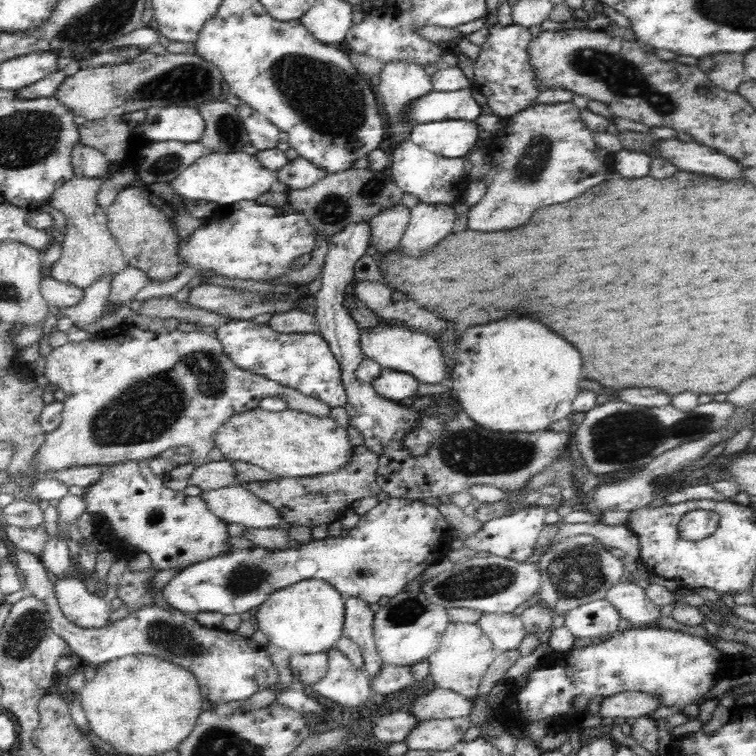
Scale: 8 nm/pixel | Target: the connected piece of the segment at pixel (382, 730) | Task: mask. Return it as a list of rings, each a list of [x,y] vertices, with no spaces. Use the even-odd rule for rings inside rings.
[[[398,710],[398,712],[386,714],[378,720],[372,720],[372,724],[368,724],[368,728],[379,741],[385,743],[404,742],[406,736],[409,736],[421,721],[408,711]]]

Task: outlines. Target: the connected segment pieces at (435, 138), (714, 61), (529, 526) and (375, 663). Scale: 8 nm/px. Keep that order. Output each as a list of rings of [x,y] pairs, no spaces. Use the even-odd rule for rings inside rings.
[[[442,119],[417,124],[410,140],[442,158],[462,158],[476,146],[480,131],[476,121]]]
[[[721,53],[703,57],[697,68],[709,76],[709,80],[723,90],[737,93],[740,84],[747,79],[744,67],[745,54]]]
[[[539,505],[517,507],[509,515],[489,520],[486,524],[483,524],[480,533],[464,538],[464,542],[474,551],[489,552],[492,556],[524,562],[535,551],[539,534],[544,526],[546,526],[544,524],[544,516],[546,516],[549,510],[549,506]]]
[[[344,596],[343,600],[345,603],[343,636],[353,640],[360,647],[365,663],[363,669],[372,680],[384,666],[375,648],[373,631],[375,613],[370,610],[369,604],[357,596]]]

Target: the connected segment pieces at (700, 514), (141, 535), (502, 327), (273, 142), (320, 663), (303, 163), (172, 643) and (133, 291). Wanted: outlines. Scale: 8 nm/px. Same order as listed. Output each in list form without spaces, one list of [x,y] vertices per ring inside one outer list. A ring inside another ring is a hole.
[[[690,510],[678,523],[678,532],[682,540],[704,540],[712,536],[720,525],[720,515],[714,510]]]
[[[138,460],[138,461],[126,461],[126,462],[116,462],[116,464],[110,465],[98,465],[98,467],[102,467],[102,476],[98,478],[94,482],[94,484],[90,484],[90,486],[86,486],[86,493],[82,495],[82,499],[86,501],[86,512],[92,515],[96,523],[96,537],[102,540],[107,545],[107,550],[112,551],[117,556],[122,556],[124,549],[123,545],[131,545],[134,547],[134,553],[144,552],[150,555],[150,559],[152,559],[153,567],[155,570],[167,570],[180,567],[180,570],[187,568],[188,566],[192,566],[192,564],[198,564],[198,562],[202,562],[202,560],[216,558],[218,555],[228,554],[228,552],[233,551],[234,548],[231,548],[229,544],[230,535],[228,535],[228,524],[224,523],[224,521],[220,520],[220,517],[212,514],[208,508],[205,507],[204,501],[199,496],[187,496],[184,491],[174,491],[162,485],[162,481],[164,476],[159,477],[156,475],[150,466],[148,465],[149,460]]]
[[[512,312],[498,322],[466,327],[457,342],[454,357],[449,385],[464,413],[478,425],[492,431],[539,431],[548,429],[556,420],[571,418],[574,398],[581,389],[578,384],[584,362],[580,352],[554,330],[530,318],[528,312]]]
[[[243,101],[240,102],[237,110],[242,125],[246,127],[249,143],[256,150],[270,150],[278,146],[278,134],[281,132],[278,127]]]
[[[326,652],[316,654],[294,654],[290,656],[290,670],[296,680],[305,687],[312,686],[315,682],[326,676],[328,655]]]
[[[302,157],[288,161],[288,164],[276,173],[279,185],[292,190],[309,188],[326,176],[326,173],[322,173],[311,161],[303,160]]]
[[[11,547],[11,556],[20,573],[24,589],[38,601],[46,603],[46,611],[52,630],[65,639],[75,654],[80,655],[85,664],[96,668],[106,662],[126,655],[147,654],[178,663],[196,676],[201,695],[212,704],[222,701],[238,701],[250,698],[254,693],[264,689],[276,689],[278,698],[275,702],[292,708],[300,713],[321,713],[326,707],[304,691],[290,688],[279,688],[279,673],[268,651],[258,645],[252,638],[243,637],[234,631],[222,628],[205,627],[191,614],[178,610],[145,607],[127,615],[123,619],[110,623],[102,628],[82,628],[66,619],[60,609],[54,592],[54,579],[44,569],[38,556]]]
[[[126,267],[117,272],[112,278],[109,294],[109,302],[113,309],[128,306],[148,280],[146,273],[134,267]]]

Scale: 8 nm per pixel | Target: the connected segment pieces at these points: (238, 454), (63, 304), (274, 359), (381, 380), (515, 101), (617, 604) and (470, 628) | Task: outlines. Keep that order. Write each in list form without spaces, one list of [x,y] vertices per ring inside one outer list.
[[[260,407],[230,417],[229,421],[220,426],[214,434],[214,447],[218,447],[224,458],[229,461],[249,462],[284,478],[314,477],[318,474],[334,473],[352,460],[354,451],[346,428],[338,426],[332,417],[318,417],[318,415],[290,409],[268,412]]]
[[[51,275],[45,276],[39,289],[49,306],[55,311],[70,309],[82,302],[83,290],[71,284],[58,282]]]
[[[231,320],[217,329],[216,335],[228,357],[242,369],[278,381],[306,396],[333,406],[345,406],[347,394],[342,384],[341,366],[326,338],[316,334],[283,334],[267,324],[250,320]]]
[[[384,368],[372,384],[378,395],[400,402],[403,398],[415,394],[419,382],[414,375]]]
[[[514,23],[507,26],[494,24],[490,27],[486,42],[481,46],[478,60],[474,63],[476,89],[486,96],[490,110],[500,118],[510,118],[533,106],[542,91],[535,80],[535,69],[530,62],[530,38],[532,34],[526,27]]]
[[[629,576],[616,581],[607,590],[605,600],[618,610],[622,618],[630,620],[634,627],[656,622],[661,617],[660,607],[650,602],[645,589],[634,584]]]
[[[464,622],[450,623],[446,632],[442,634],[436,650],[428,656],[429,680],[438,688],[450,689],[472,698],[477,694],[478,685],[497,654],[498,651],[494,648],[493,642],[478,625]]]

